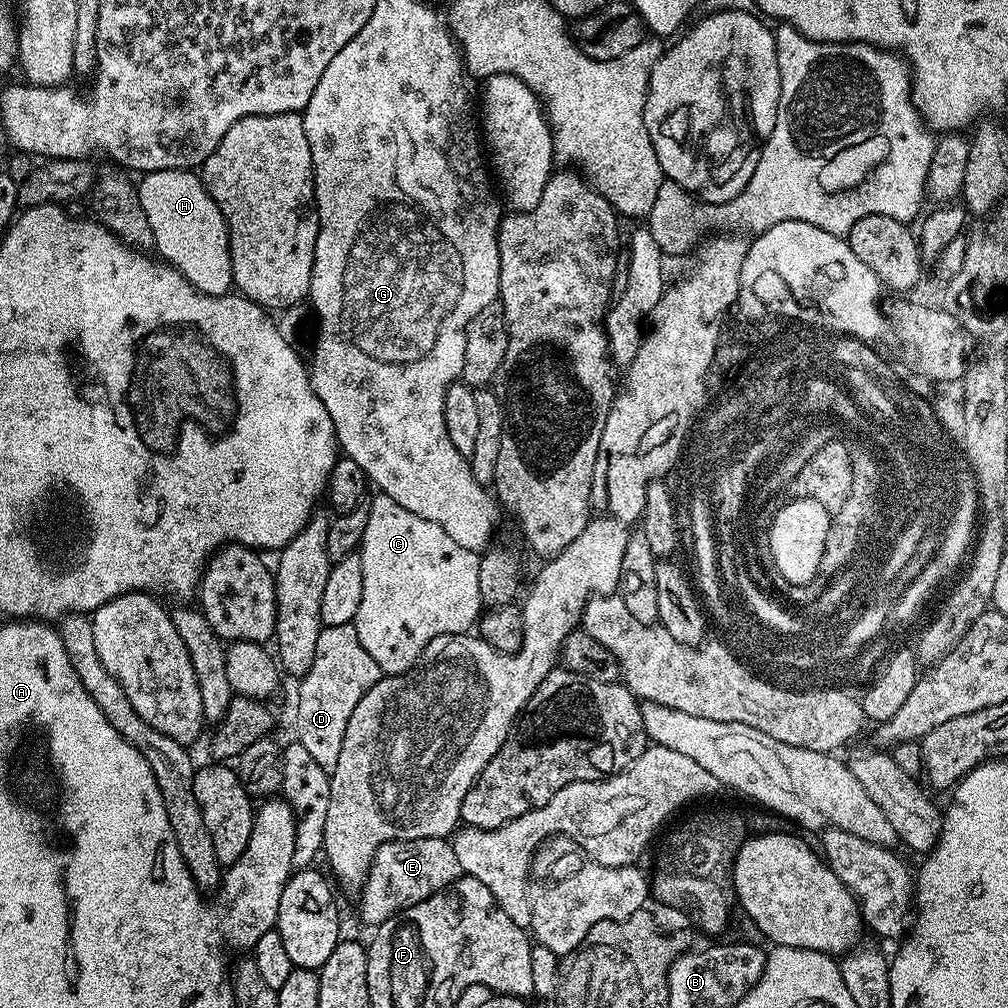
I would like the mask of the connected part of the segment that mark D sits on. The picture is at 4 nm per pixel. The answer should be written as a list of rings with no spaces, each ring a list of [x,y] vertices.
[[[355,623],[346,626],[321,627],[318,634],[318,647],[314,653],[314,666],[299,681],[300,689],[296,692],[296,736],[302,746],[306,746],[311,757],[329,774],[338,766],[338,754],[342,751],[342,738],[346,738],[346,726],[350,723],[350,714],[354,714],[354,706],[362,702],[366,690],[374,686],[382,678],[378,662],[366,654],[362,642],[358,642],[358,630]]]

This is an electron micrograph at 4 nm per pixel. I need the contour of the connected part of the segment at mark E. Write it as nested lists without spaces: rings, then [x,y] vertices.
[[[418,838],[383,844],[373,856],[368,876],[358,892],[360,916],[371,926],[378,926],[410,906],[418,906],[418,902],[434,893],[451,889],[461,875],[458,854],[454,854],[447,839]]]

